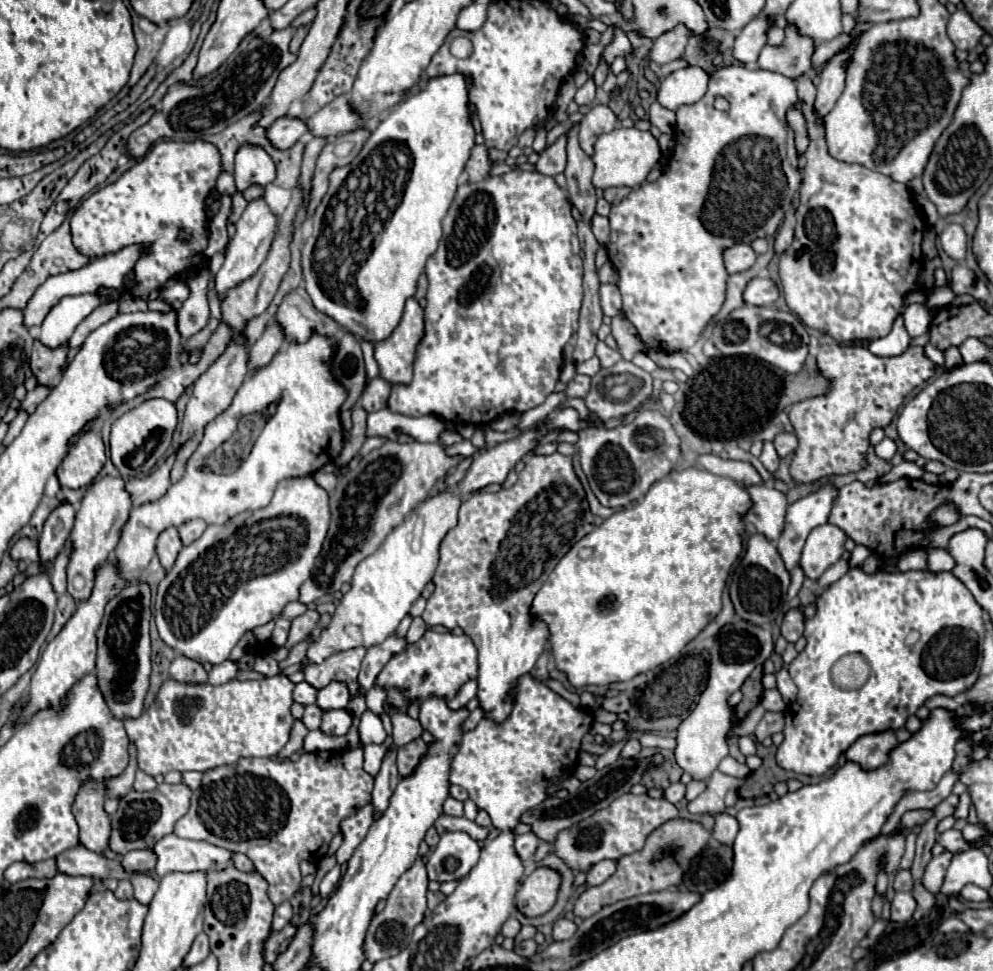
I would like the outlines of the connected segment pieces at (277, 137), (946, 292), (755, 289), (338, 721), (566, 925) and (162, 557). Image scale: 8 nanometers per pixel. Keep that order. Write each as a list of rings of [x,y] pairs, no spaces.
[[[279,117],[269,129],[267,129],[267,135],[269,139],[281,147],[281,149],[287,149],[291,147],[293,143],[299,141],[299,137],[307,131],[307,123],[305,119],[299,119],[299,117]]]
[[[941,287],[941,289],[935,289],[933,295],[931,295],[931,305],[933,307],[943,307],[943,305],[949,305],[955,301],[955,293],[949,289],[949,287]]]
[[[755,277],[753,281],[749,281],[745,293],[745,303],[747,305],[755,305],[755,307],[769,307],[777,301],[779,297],[779,289],[771,279],[759,279]]]
[[[327,709],[323,715],[321,731],[329,735],[345,735],[351,727],[351,715],[347,709]]]
[[[565,917],[557,919],[555,925],[553,925],[553,939],[555,941],[563,941],[563,939],[569,939],[573,937],[573,933],[577,931],[577,925]]]
[[[167,529],[165,533],[161,533],[161,537],[157,541],[157,555],[159,555],[159,561],[165,571],[169,571],[173,567],[181,549],[183,549],[183,543],[179,539],[177,529]]]

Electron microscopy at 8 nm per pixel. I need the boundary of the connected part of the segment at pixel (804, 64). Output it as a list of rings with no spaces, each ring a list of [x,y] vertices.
[[[785,27],[785,41],[781,47],[765,45],[757,65],[767,71],[783,73],[791,79],[799,77],[801,73],[807,73],[811,67],[811,55],[815,49],[815,43],[809,41],[809,37],[797,35],[793,27]]]

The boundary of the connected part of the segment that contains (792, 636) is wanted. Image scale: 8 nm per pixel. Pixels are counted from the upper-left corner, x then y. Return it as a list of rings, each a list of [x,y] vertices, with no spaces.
[[[799,609],[789,611],[785,615],[785,621],[781,625],[781,635],[789,641],[789,643],[797,643],[797,639],[803,635],[803,615]]]

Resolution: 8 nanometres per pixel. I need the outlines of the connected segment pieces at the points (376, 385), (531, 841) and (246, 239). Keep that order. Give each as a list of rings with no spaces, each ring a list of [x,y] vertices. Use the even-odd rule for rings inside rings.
[[[375,377],[367,383],[363,397],[361,397],[361,407],[371,413],[387,407],[387,397],[391,393],[391,383],[385,381],[383,377]]]
[[[535,833],[517,835],[517,839],[515,839],[515,849],[517,849],[517,853],[519,853],[519,857],[521,857],[523,861],[535,855],[537,845],[539,845],[539,837],[537,837]]]
[[[259,197],[259,199],[255,199],[247,205],[247,209],[243,211],[243,215],[237,221],[237,233],[233,235],[233,239],[229,243],[225,263],[223,263],[223,267],[219,269],[219,273],[215,277],[215,287],[217,287],[219,297],[223,297],[225,291],[229,291],[233,285],[239,285],[241,281],[249,279],[259,269],[259,265],[263,263],[263,259],[269,253],[271,243],[275,239],[277,219],[279,217],[271,211],[271,207],[267,205],[267,201],[263,197]]]

